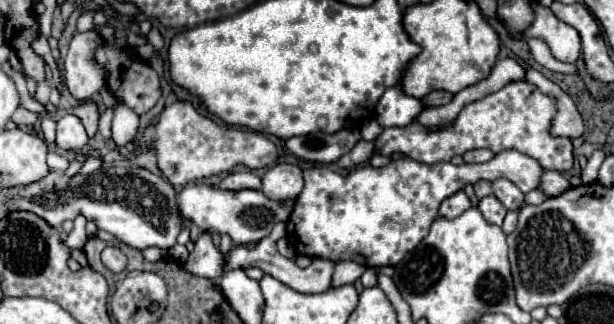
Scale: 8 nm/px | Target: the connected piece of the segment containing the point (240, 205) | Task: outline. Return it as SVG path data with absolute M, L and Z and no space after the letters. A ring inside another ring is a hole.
M185 186L185 190L177 196L179 210L185 220L193 220L201 230L229 234L235 244L255 244L265 238L273 224L287 222L295 202L275 202L267 198L261 190L219 190L211 186Z

